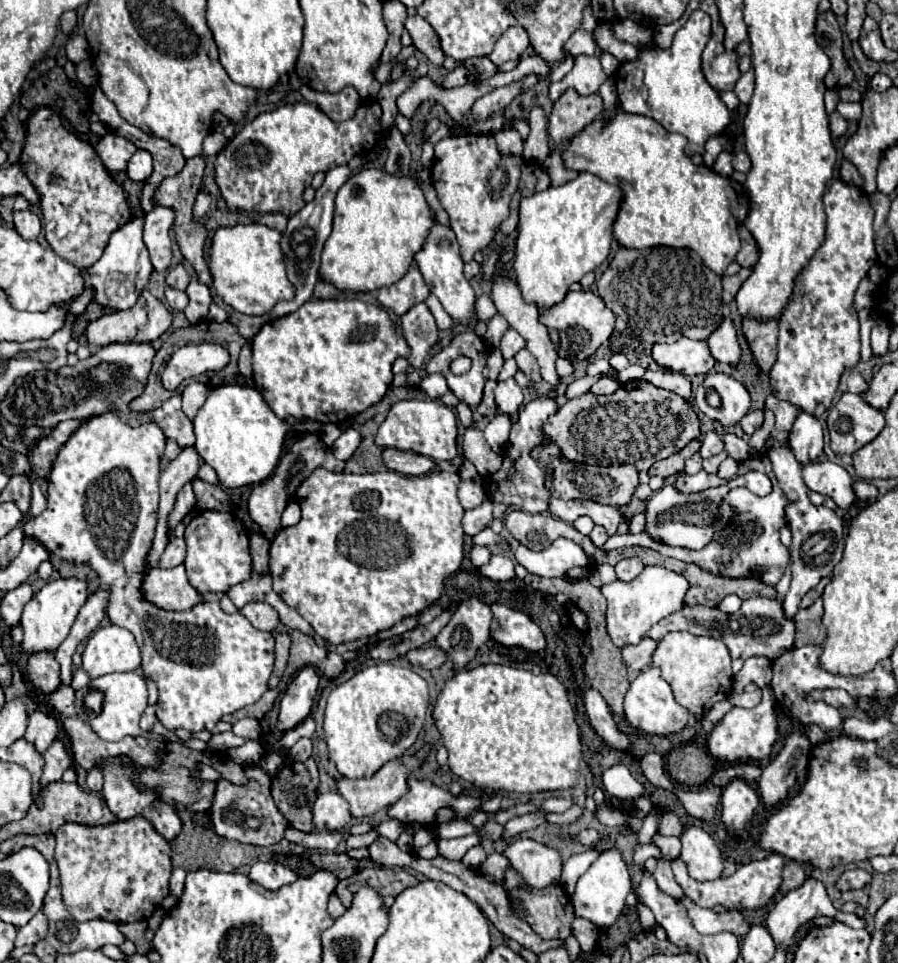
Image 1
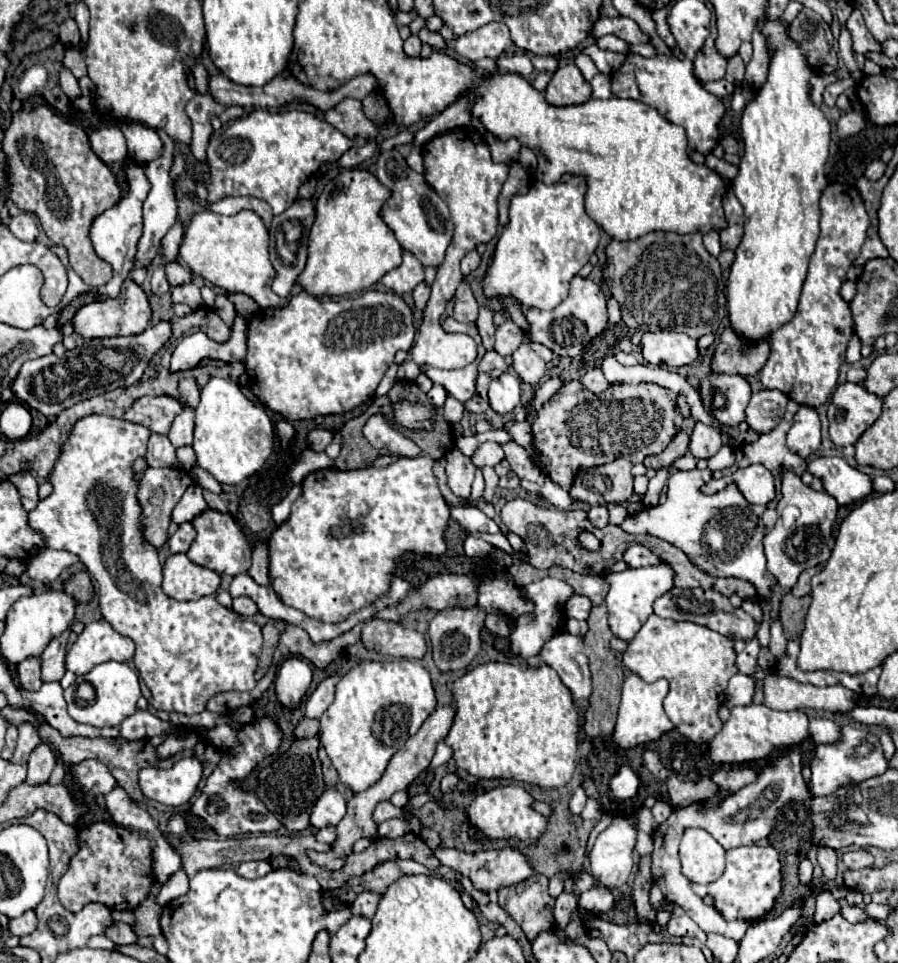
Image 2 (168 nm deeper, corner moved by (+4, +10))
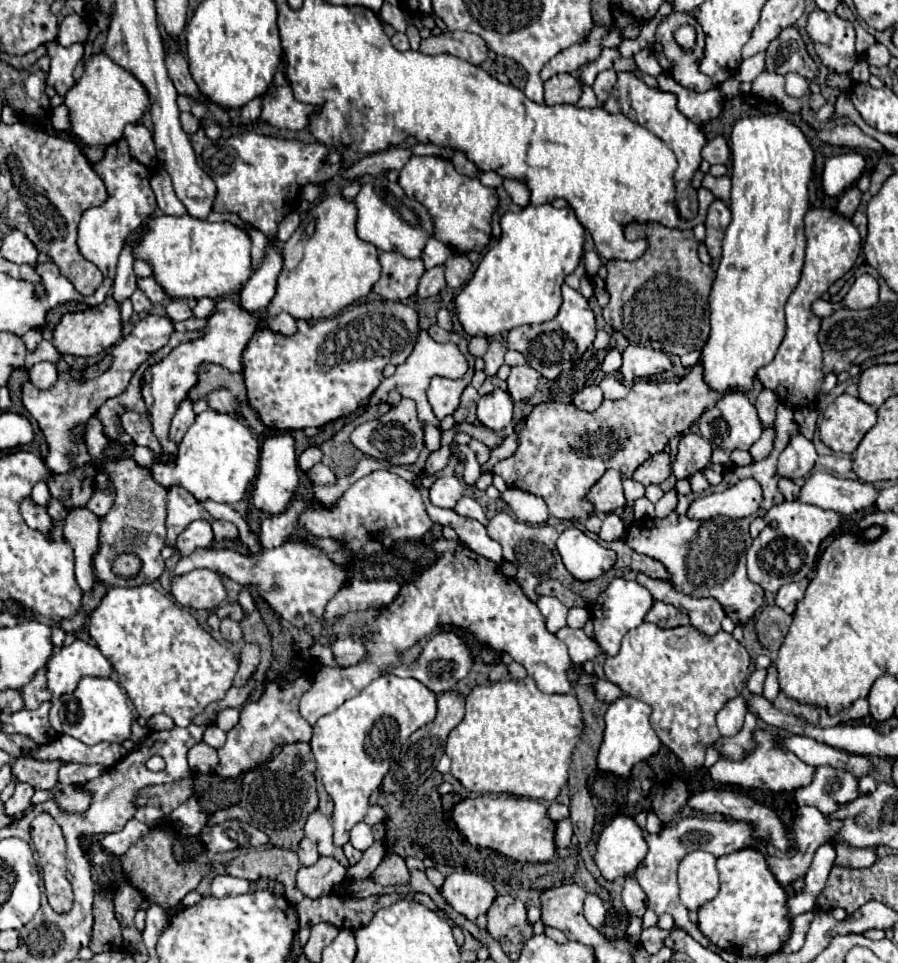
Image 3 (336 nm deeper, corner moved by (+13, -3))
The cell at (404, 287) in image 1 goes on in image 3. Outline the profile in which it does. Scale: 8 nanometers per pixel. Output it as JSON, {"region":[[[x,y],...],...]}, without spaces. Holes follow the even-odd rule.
{"region":[[[396,252],[378,254],[382,276],[374,284],[374,292],[384,300],[406,300],[418,290],[418,280],[424,274],[422,258],[404,258]]]}

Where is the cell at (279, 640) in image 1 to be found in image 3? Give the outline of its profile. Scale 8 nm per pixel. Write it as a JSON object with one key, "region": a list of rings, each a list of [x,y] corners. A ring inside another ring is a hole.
{"region":[[[244,644],[244,648],[240,650],[240,666],[236,672],[236,680],[246,684],[248,678],[254,674],[258,662],[260,662],[260,648],[256,644]]]}

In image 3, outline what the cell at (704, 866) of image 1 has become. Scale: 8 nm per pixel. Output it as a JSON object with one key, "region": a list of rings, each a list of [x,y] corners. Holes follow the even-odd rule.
{"region":[[[694,850],[686,854],[678,868],[678,884],[680,884],[680,902],[698,912],[704,902],[710,902],[718,890],[718,870],[716,858],[708,852]]]}

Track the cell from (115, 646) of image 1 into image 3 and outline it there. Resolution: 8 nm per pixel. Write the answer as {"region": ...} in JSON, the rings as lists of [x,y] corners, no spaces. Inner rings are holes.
{"region":[[[74,640],[70,646],[64,646],[46,664],[48,690],[54,698],[62,694],[72,694],[84,676],[102,676],[108,678],[112,664],[102,656],[96,646],[90,646],[84,640]]]}

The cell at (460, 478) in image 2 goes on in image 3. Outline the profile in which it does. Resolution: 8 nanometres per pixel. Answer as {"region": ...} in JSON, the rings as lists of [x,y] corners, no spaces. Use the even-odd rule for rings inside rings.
{"region":[[[454,476],[436,478],[430,486],[430,502],[438,508],[454,508],[462,496],[462,490],[462,482],[458,482]]]}

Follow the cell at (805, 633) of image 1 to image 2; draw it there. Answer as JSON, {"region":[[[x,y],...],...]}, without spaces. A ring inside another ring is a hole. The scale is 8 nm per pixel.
{"region":[[[791,593],[783,595],[779,615],[781,615],[781,623],[783,623],[783,631],[785,631],[787,639],[801,637],[801,633],[805,629],[805,613],[807,613],[809,605],[811,605],[811,595],[805,595],[801,599],[793,597]]]}

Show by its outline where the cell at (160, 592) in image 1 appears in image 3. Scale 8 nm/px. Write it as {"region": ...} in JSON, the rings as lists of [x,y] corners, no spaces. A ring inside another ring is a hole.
{"region":[[[200,568],[172,580],[172,596],[178,604],[194,610],[214,610],[226,600],[228,590],[222,576],[214,570]]]}

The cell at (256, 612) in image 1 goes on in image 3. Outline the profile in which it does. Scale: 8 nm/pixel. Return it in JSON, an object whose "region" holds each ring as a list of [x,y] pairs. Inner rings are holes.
{"region":[[[224,618],[224,620],[222,620],[222,624],[220,624],[220,632],[222,632],[224,640],[228,640],[228,642],[238,642],[238,640],[242,640],[240,624],[234,622],[234,620],[230,620],[230,618]]]}

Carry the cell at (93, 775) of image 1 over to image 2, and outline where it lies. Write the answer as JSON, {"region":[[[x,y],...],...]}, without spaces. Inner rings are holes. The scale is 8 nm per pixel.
{"region":[[[95,759],[81,761],[75,767],[75,773],[77,773],[77,779],[81,781],[81,785],[85,785],[89,791],[93,791],[95,794],[105,795],[117,785],[117,781],[107,771],[107,767]]]}

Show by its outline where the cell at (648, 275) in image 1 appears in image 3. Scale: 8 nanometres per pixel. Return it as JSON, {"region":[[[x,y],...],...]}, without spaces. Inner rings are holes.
{"region":[[[642,222],[642,224],[646,224],[646,240],[648,240],[646,254],[634,262],[610,260],[606,264],[608,268],[606,290],[610,294],[610,302],[604,308],[604,320],[614,330],[622,332],[630,342],[640,346],[652,346],[666,354],[682,356],[692,350],[702,350],[710,334],[708,294],[714,282],[714,270],[708,264],[700,262],[692,230],[670,230],[666,226],[660,226],[658,222]]]}

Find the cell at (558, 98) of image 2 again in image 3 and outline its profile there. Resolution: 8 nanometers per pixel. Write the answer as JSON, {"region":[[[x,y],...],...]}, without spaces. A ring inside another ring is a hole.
{"region":[[[556,74],[544,82],[544,100],[548,106],[576,104],[580,92],[582,92],[582,84],[572,74]]]}

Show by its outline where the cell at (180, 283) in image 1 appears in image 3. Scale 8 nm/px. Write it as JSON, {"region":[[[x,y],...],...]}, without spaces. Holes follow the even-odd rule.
{"region":[[[136,290],[132,296],[130,296],[130,300],[132,300],[132,304],[134,304],[134,312],[150,312],[152,310],[152,304],[148,302],[148,298],[140,292],[140,290]]]}

